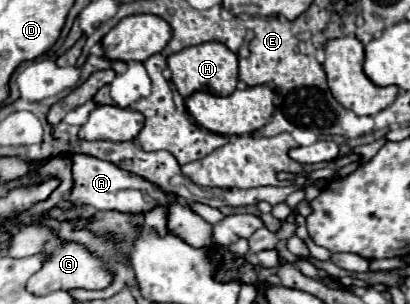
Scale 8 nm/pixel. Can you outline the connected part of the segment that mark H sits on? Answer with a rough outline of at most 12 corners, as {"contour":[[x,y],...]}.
{"contour":[[220,42],[168,58],[184,98],[198,90],[228,96],[238,84],[238,56]]}

